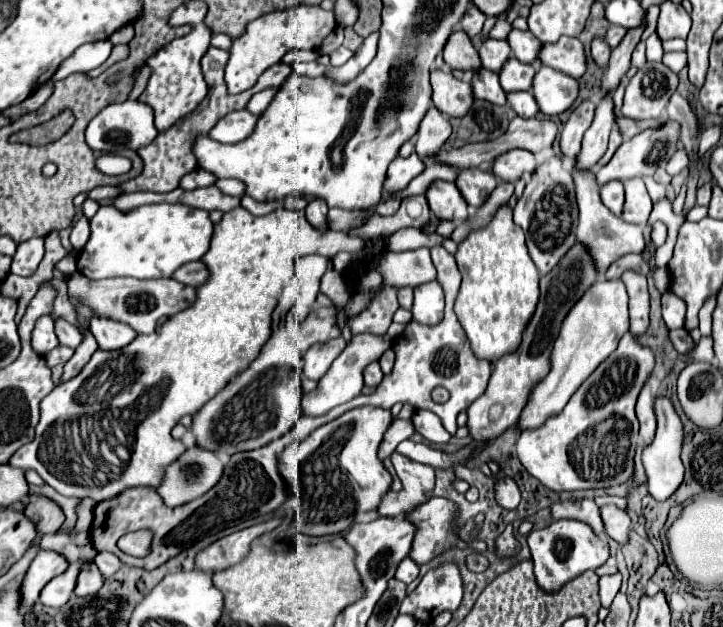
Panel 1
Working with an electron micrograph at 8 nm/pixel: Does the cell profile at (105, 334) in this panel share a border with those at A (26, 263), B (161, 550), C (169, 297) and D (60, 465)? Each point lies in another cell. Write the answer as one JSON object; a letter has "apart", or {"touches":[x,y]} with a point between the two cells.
{"A":"apart","B":"apart","C":{"touches":[117,321]},"D":{"touches":[119,349]}}

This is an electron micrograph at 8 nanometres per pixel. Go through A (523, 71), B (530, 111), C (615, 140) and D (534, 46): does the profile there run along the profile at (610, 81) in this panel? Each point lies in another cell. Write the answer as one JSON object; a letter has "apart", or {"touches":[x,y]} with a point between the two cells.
{"A":"apart","B":"apart","C":"apart","D":"apart"}

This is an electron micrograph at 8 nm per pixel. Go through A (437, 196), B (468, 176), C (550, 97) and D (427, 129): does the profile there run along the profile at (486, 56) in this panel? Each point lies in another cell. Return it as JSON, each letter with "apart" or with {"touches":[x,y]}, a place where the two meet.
{"A":"apart","B":"apart","C":"apart","D":"apart"}

